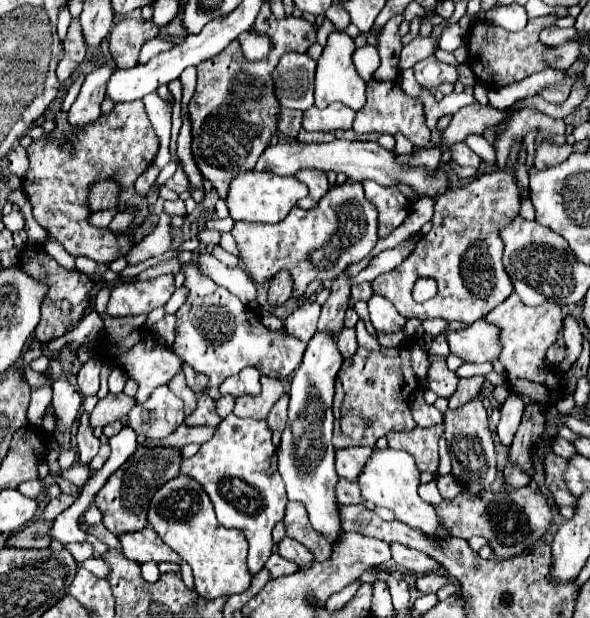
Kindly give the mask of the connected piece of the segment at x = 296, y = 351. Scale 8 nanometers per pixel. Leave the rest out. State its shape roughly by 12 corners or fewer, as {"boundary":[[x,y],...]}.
{"boundary":[[186,264],[172,350],[206,394],[254,366],[286,380],[306,344],[270,332]]}

